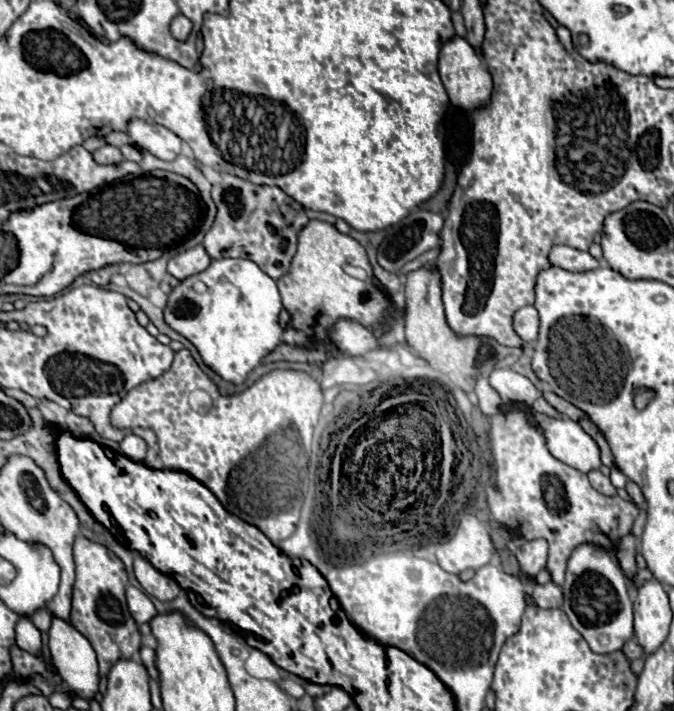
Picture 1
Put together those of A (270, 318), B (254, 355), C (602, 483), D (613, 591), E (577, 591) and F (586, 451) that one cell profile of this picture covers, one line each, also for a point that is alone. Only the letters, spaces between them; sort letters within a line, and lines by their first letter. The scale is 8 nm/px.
A B
C
D E
F

